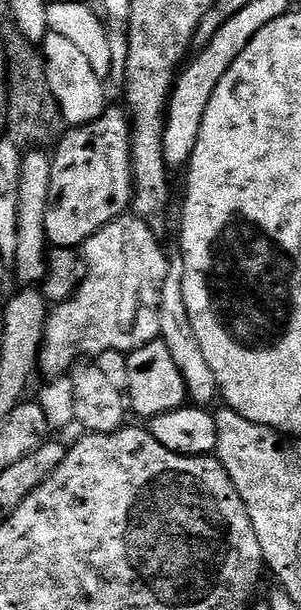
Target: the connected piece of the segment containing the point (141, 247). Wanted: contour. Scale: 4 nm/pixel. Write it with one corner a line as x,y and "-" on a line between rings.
128,217
114,219
109,226
103,226
97,234
87,238
82,247
84,279
80,282
80,287
73,292
71,298
51,307
38,361
39,373
49,374
49,379
55,380
67,375
85,356
95,356
107,350
131,352
142,348
142,344
150,344
159,339
160,293
168,275
170,259
164,255
155,232
142,219

